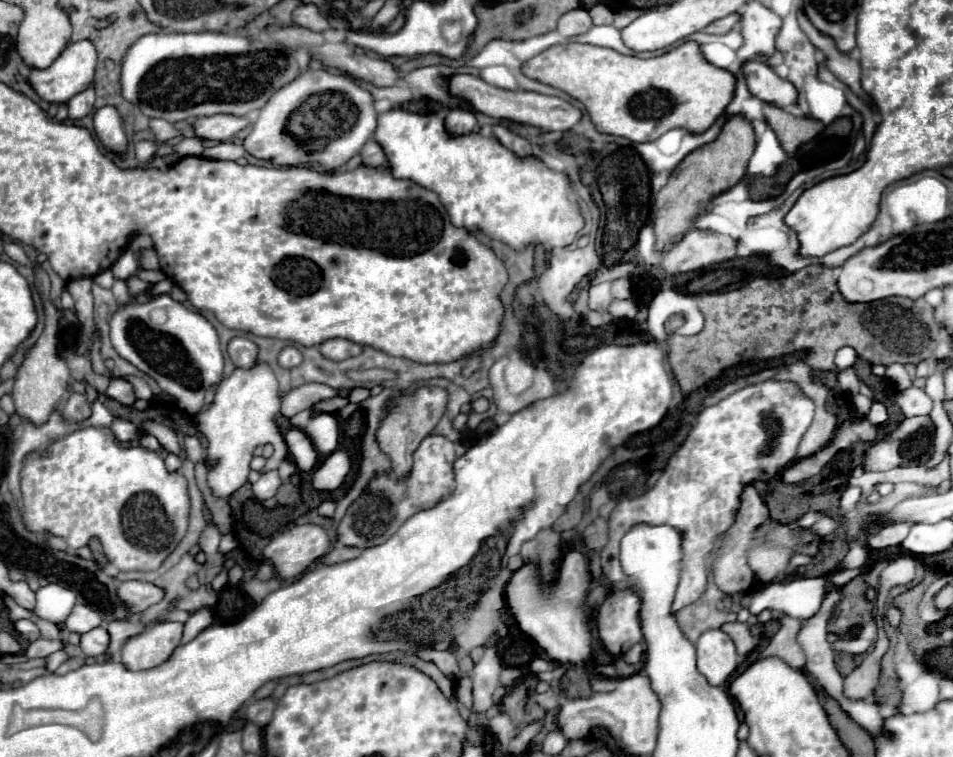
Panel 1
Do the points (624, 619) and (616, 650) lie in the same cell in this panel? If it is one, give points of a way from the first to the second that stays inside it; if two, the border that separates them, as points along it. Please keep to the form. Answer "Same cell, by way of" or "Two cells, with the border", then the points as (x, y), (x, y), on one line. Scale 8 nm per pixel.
Same cell, by way of (616, 635)

